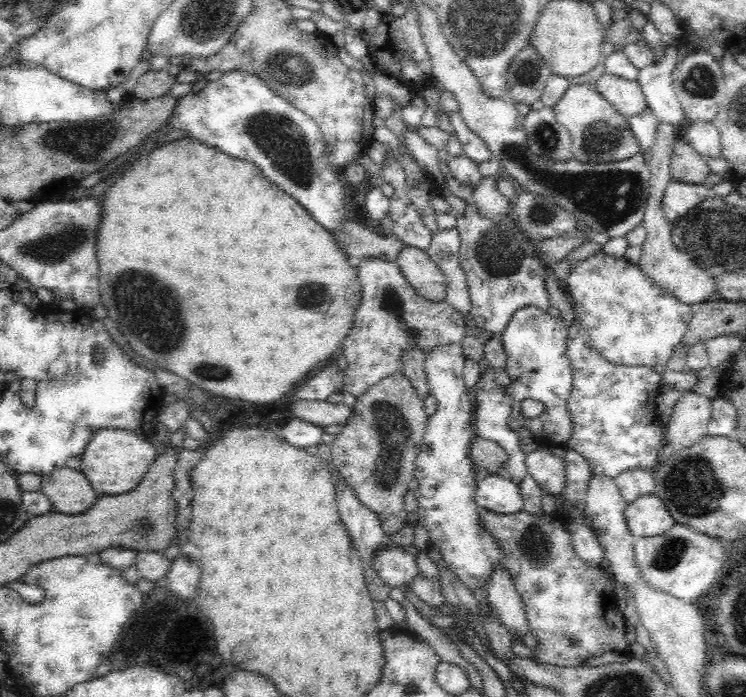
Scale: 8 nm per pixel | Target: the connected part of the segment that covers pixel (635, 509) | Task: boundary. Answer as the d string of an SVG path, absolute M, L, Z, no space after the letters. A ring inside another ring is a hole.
M642 496L636 502L628 504L626 510L628 528L634 538L660 536L676 526L672 514L666 510L664 502L658 496Z

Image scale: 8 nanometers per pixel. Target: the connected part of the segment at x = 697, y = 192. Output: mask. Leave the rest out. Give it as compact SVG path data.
M670 180L664 190L662 208L666 212L666 220L672 224L674 220L680 220L684 214L688 214L692 208L696 208L700 202L712 200L712 188L710 184L690 184L690 182L676 182Z

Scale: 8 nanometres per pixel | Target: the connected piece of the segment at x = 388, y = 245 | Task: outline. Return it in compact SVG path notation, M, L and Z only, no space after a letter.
M350 216L342 220L340 228L336 230L336 238L340 246L346 248L352 266L360 266L364 256L382 256L396 262L398 254L406 248L406 244L398 236L380 236L378 232L358 220L352 220Z

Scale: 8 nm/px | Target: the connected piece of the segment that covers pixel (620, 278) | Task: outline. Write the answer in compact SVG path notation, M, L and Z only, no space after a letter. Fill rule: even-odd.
M598 252L596 256L584 260L578 268L570 270L568 296L574 304L576 320L590 336L592 348L600 352L604 360L616 366L644 366L652 370L656 366L666 366L676 348L682 344L682 338L692 320L692 308L680 304L678 298L660 290L654 280L642 274L638 266L628 264L626 258L612 258L606 252Z

